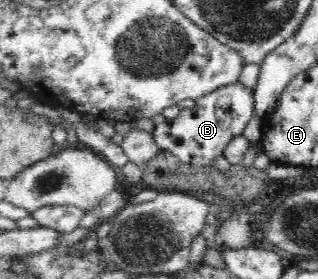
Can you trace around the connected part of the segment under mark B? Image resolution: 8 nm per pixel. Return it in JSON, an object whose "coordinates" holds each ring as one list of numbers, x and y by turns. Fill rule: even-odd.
{"coordinates":[[241,82,231,83,197,99,195,107,183,109,178,117,155,126,153,138,160,150,170,152,187,165,212,167,214,161,223,156,227,145,235,137,243,136,253,114,254,89]]}

